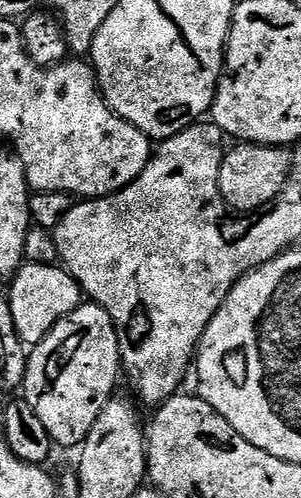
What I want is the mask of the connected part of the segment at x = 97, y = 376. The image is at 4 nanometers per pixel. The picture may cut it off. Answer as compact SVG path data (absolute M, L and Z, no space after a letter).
M81 303L70 315L66 315L36 345L31 346L28 353L28 366L22 386L22 397L34 407L38 419L50 434L53 446L75 450L83 446L90 435L90 427L98 423L98 415L102 415L102 407L117 392L116 380L122 374L120 360L120 340L116 334L110 315L101 305Z

